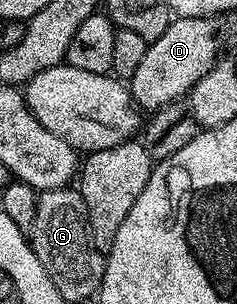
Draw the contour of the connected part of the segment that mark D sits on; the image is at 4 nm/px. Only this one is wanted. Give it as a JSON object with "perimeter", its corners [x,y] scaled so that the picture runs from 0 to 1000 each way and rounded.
{"perimeter":[[[738,59],[709,95],[692,95],[692,109],[658,122],[658,135],[616,148],[616,171],[574,240],[557,240],[540,263],[549,322],[603,368],[646,372],[671,352],[781,329],[827,266],[844,266],[861,240],[899,227],[928,191],[920,115],[903,105],[899,82],[882,59]]]}

